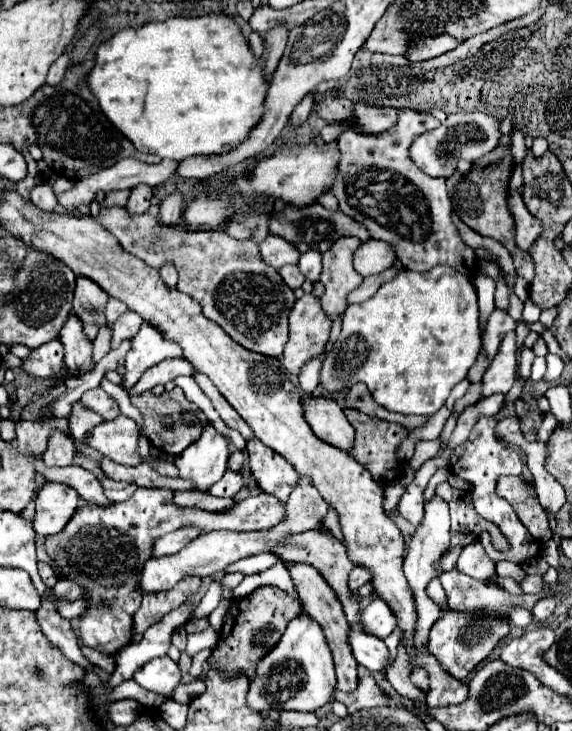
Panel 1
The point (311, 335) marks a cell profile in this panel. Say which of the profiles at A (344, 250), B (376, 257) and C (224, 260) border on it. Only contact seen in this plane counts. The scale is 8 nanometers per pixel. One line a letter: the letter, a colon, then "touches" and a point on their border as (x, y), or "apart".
A: touches (324, 310)
B: apart
C: touches (288, 328)

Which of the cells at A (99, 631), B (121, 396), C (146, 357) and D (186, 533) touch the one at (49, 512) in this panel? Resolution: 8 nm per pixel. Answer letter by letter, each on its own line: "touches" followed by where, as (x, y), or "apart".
A: touches (66, 524)
B: apart
C: apart
D: apart

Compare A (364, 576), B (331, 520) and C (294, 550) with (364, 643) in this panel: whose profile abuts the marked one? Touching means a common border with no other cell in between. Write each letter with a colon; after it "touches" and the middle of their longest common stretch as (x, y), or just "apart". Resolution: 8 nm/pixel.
A: apart
B: apart
C: touches (356, 630)

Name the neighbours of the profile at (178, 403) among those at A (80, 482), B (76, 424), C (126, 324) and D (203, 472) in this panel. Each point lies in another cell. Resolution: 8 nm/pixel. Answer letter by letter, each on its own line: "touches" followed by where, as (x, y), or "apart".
A: apart
B: apart
C: apart
D: touches (193, 441)

